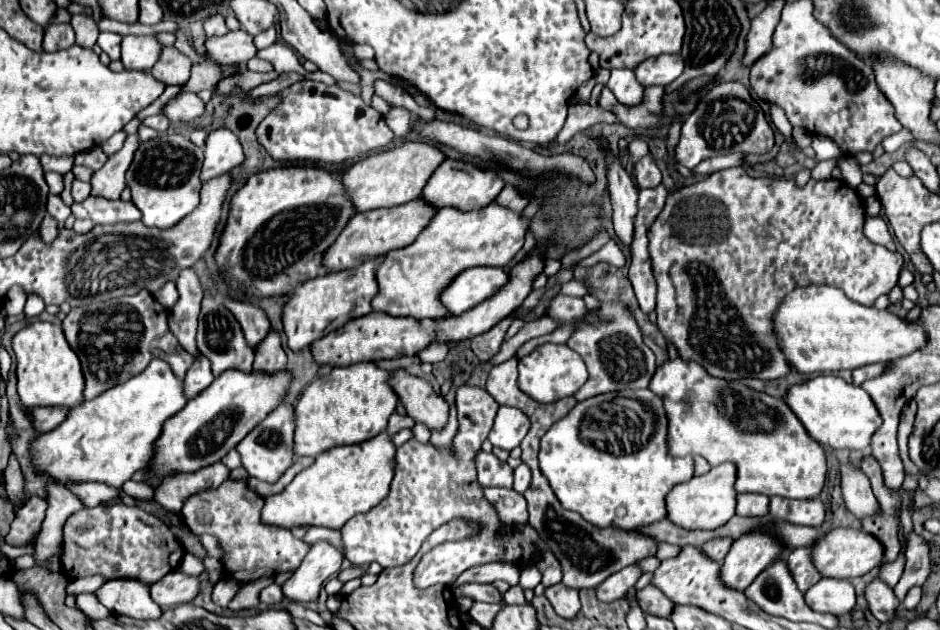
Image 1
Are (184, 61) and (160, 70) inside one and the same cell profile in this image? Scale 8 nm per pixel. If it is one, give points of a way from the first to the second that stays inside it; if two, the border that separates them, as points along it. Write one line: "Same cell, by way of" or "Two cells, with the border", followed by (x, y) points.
Same cell, by way of (174, 69)

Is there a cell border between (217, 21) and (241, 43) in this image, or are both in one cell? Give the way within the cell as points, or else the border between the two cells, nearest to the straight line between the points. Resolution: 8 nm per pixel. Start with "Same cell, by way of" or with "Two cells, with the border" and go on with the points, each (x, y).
Two cells, with the border (207, 37), (223, 36), (224, 34), (227, 34), (229, 31)

